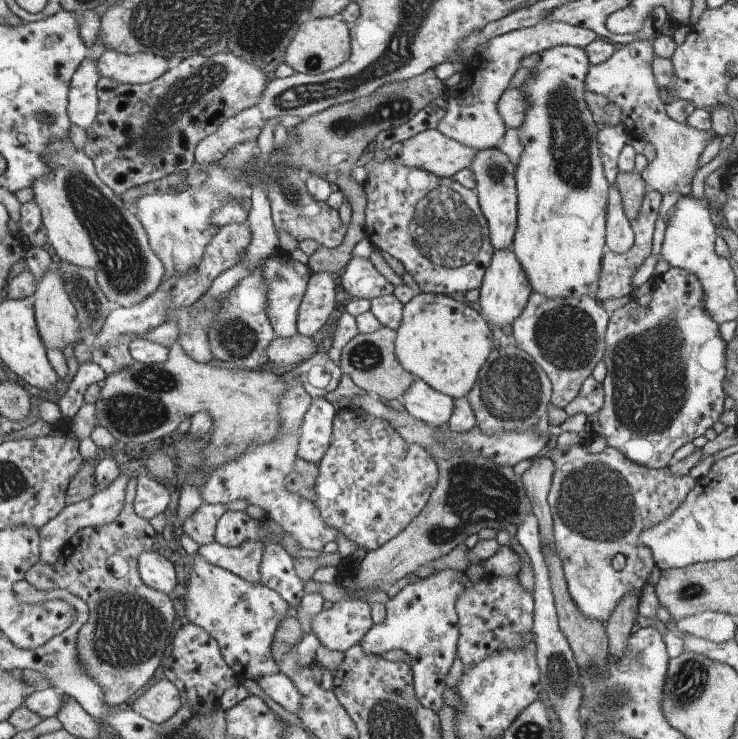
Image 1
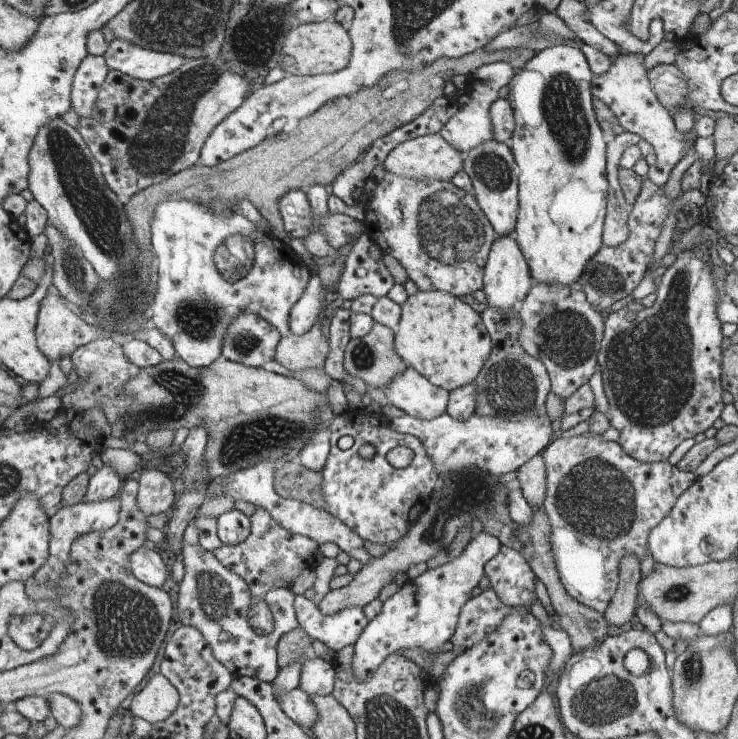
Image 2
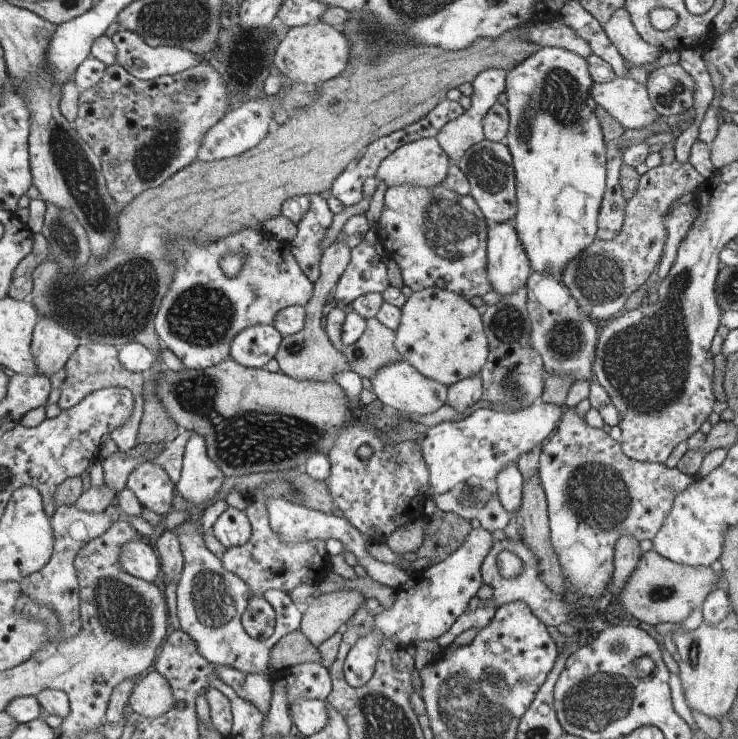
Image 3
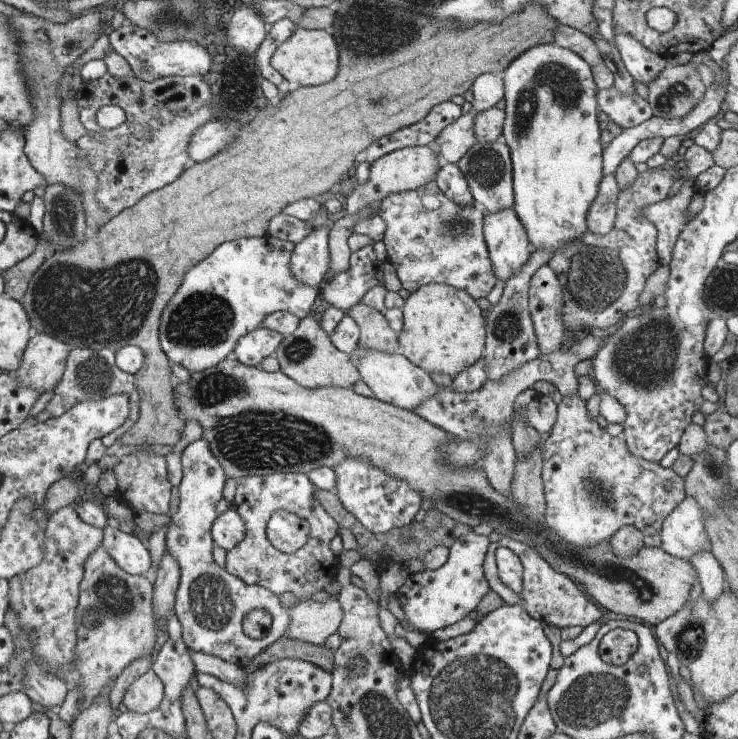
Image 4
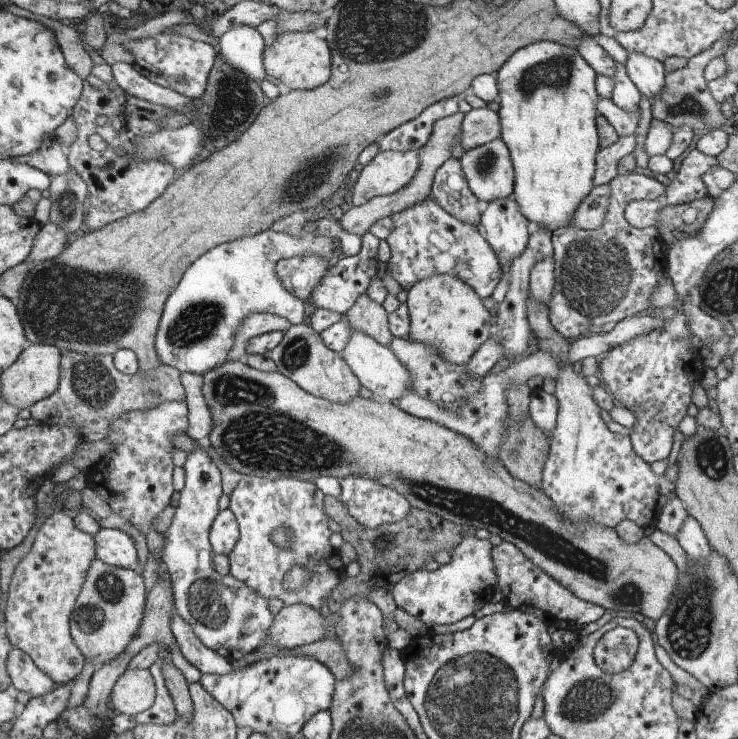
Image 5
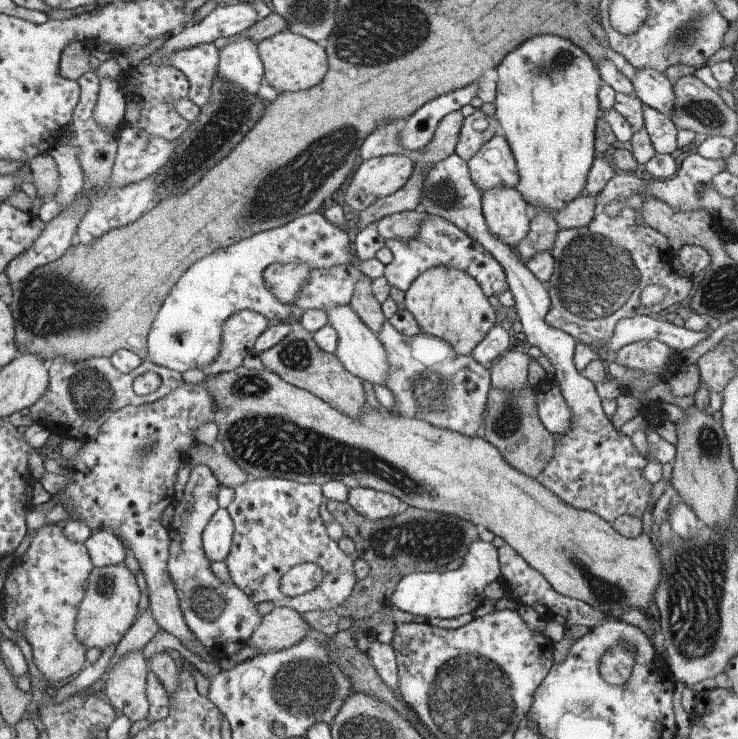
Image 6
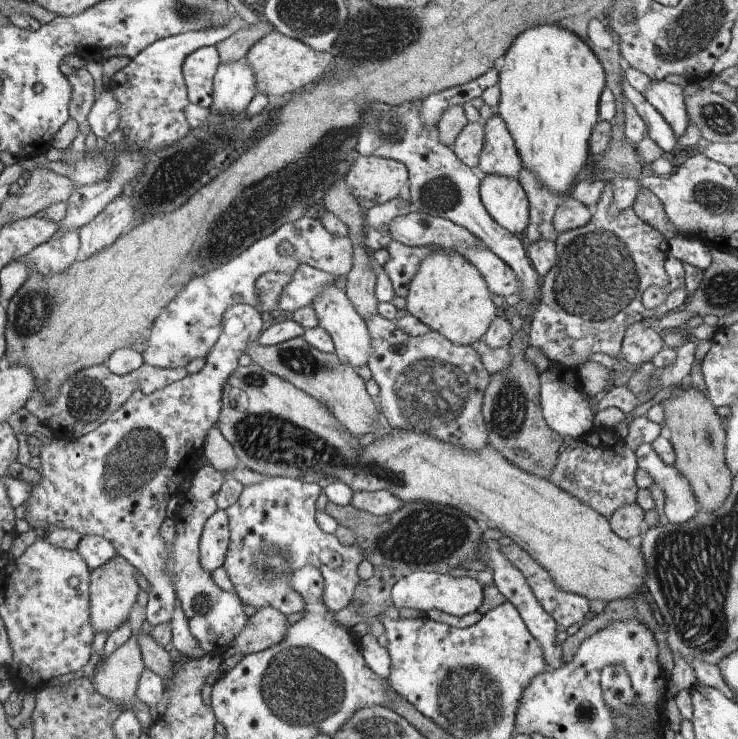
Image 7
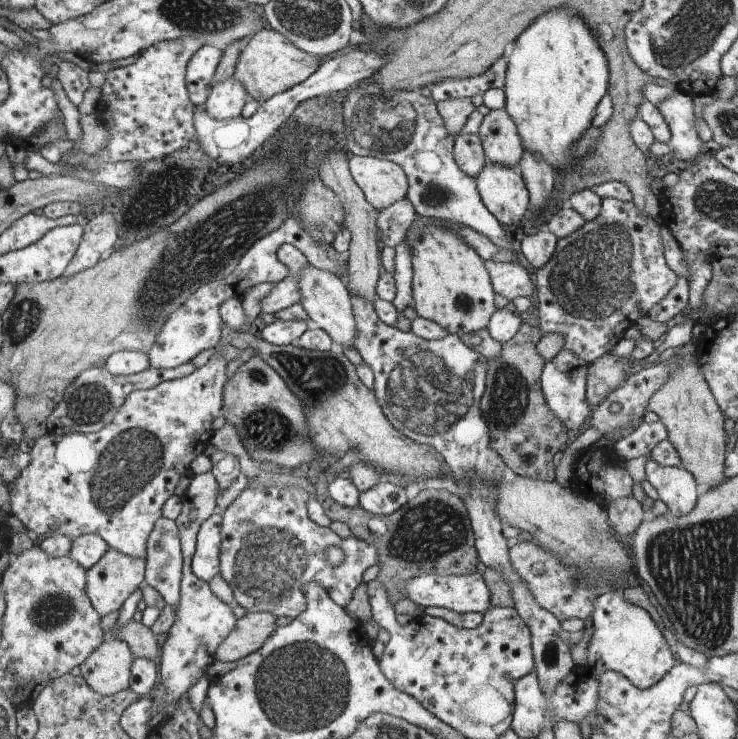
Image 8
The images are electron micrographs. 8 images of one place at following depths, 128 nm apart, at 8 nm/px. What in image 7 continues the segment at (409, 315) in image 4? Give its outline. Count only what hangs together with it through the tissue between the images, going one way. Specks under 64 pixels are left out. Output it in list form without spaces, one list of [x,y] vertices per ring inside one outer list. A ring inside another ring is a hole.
[[[442,247],[434,250],[432,256],[426,256],[420,264],[406,296],[406,310],[431,331],[442,334],[454,344],[471,346],[476,340],[483,339],[495,322],[496,306],[490,292],[476,266],[472,266],[462,254]]]

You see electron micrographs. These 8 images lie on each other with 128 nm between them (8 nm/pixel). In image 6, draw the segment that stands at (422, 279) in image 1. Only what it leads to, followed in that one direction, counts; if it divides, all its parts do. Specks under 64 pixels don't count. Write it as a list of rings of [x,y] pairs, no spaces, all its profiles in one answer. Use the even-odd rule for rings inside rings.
[[[427,214],[418,230],[418,236],[412,240],[393,240],[388,239],[385,242],[393,255],[393,260],[385,266],[383,278],[386,278],[390,287],[398,288],[402,292],[407,292],[418,276],[436,268],[436,266],[447,266],[448,268],[456,268],[479,282],[480,288],[487,296],[497,296],[509,290],[507,284],[507,274],[503,266],[495,260],[495,257],[478,241],[473,240],[463,229],[456,224],[448,222],[446,218]]]

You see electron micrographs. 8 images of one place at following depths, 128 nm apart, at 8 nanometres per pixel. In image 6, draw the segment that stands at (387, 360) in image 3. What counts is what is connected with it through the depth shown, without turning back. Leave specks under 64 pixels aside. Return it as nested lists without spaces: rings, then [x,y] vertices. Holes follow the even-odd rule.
[[[362,276],[358,280],[358,284],[354,286],[350,308],[355,310],[360,320],[377,336],[384,323],[388,322],[388,319],[384,317],[382,304],[375,297],[375,294],[372,294],[372,279],[368,276]]]

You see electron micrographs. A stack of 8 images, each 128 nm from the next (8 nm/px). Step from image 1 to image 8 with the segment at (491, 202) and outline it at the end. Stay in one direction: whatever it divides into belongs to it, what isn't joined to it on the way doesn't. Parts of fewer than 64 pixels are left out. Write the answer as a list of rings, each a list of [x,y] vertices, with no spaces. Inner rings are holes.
[[[505,108],[489,109],[478,135],[488,162],[518,168],[524,148],[516,123]]]

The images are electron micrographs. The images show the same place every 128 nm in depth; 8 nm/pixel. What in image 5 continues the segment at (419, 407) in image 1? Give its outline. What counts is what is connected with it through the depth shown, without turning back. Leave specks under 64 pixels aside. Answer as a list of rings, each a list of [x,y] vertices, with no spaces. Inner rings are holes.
[[[351,325],[350,330],[352,336],[341,354],[348,367],[359,378],[360,385],[370,390],[374,396],[388,399],[390,403],[410,393],[410,384],[412,384],[412,372],[408,372],[410,368],[389,347],[379,344],[374,338],[360,332],[358,328],[352,328]]]

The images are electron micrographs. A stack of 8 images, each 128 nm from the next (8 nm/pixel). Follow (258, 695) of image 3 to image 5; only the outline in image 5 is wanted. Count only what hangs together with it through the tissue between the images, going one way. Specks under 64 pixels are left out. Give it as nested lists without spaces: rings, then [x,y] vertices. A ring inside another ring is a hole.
[[[174,610],[170,629],[186,660],[201,673],[228,675],[228,672],[234,672],[231,660],[219,656],[214,649],[206,648],[192,626],[182,620]]]

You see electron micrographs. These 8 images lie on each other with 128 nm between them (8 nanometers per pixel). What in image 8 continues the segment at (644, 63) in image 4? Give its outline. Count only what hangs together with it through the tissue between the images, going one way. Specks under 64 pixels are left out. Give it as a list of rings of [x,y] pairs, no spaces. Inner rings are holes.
[[[675,90],[658,108],[671,130],[671,139],[667,144],[678,160],[694,162],[702,154],[711,153],[698,137],[694,103],[690,95]]]

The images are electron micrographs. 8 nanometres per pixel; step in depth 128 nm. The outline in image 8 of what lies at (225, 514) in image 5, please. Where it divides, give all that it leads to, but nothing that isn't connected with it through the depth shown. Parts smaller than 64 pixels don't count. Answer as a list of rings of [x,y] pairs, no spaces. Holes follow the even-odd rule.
[[[216,513],[204,522],[199,531],[191,568],[200,580],[210,582],[219,575],[222,522],[222,513]]]

